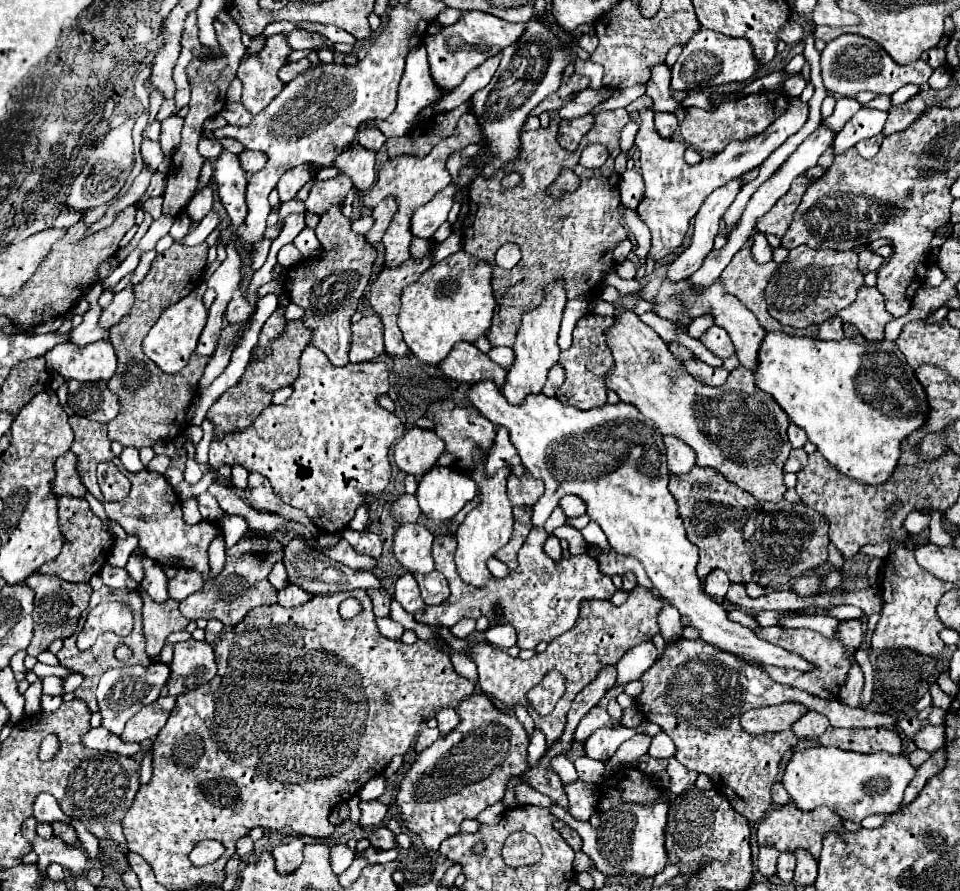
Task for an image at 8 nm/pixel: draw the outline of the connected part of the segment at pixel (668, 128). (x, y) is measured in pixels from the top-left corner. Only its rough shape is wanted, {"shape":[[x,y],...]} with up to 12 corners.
{"shape":[[655,114],[661,138],[671,138],[679,122],[675,114]]}

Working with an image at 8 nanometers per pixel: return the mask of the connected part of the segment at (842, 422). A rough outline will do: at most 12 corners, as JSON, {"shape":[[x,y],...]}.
{"shape":[[769,332],[755,384],[839,474],[893,476],[929,418],[895,342]]}

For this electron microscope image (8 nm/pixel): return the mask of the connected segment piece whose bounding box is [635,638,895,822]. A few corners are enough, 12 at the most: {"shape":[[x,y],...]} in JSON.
{"shape":[[679,638],[643,672],[645,720],[749,822],[793,732],[739,718],[801,702],[831,726],[895,718],[779,684]]}

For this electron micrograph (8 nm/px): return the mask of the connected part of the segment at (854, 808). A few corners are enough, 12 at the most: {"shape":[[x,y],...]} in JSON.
{"shape":[[795,750],[783,788],[843,820],[897,812],[907,756]]}

